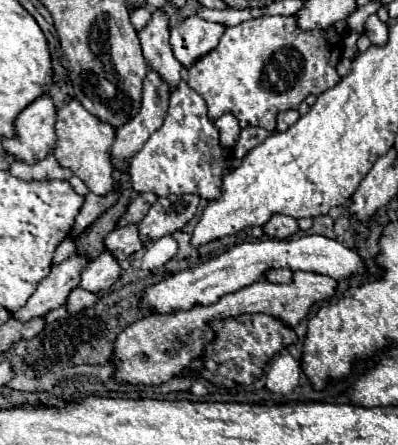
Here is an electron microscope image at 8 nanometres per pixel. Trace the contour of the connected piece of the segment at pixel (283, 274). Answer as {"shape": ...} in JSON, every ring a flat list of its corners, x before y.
{"shape":[[282,268,282,270,268,270,266,278,268,278,268,282,274,282,274,284,290,284,292,282,292,272,286,270,286,268]]}

